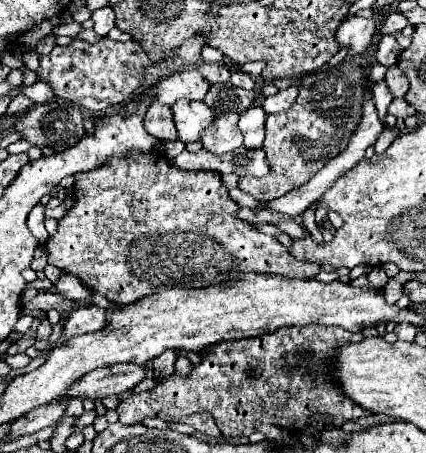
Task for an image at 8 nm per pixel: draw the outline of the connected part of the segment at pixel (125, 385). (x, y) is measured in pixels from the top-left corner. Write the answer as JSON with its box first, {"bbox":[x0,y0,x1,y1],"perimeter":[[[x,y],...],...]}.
{"bbox":[59,365,145,403],"perimeter":[[[113,365],[109,369],[97,369],[75,381],[65,389],[59,401],[69,403],[71,399],[103,399],[131,391],[145,377],[143,365]]]}

